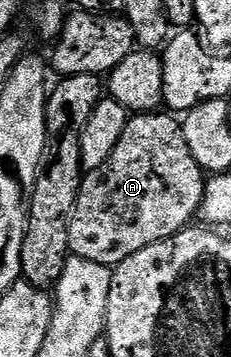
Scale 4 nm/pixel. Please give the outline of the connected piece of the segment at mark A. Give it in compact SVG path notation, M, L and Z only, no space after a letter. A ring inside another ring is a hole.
M134 114L127 129L123 129L123 137L119 137L119 145L115 145L115 153L111 153L102 167L82 178L73 213L69 217L69 249L73 255L83 257L83 261L118 267L127 261L127 257L139 253L139 249L147 249L147 245L178 235L198 218L205 196L206 172L196 163L187 147L182 124L172 114L161 114Z

